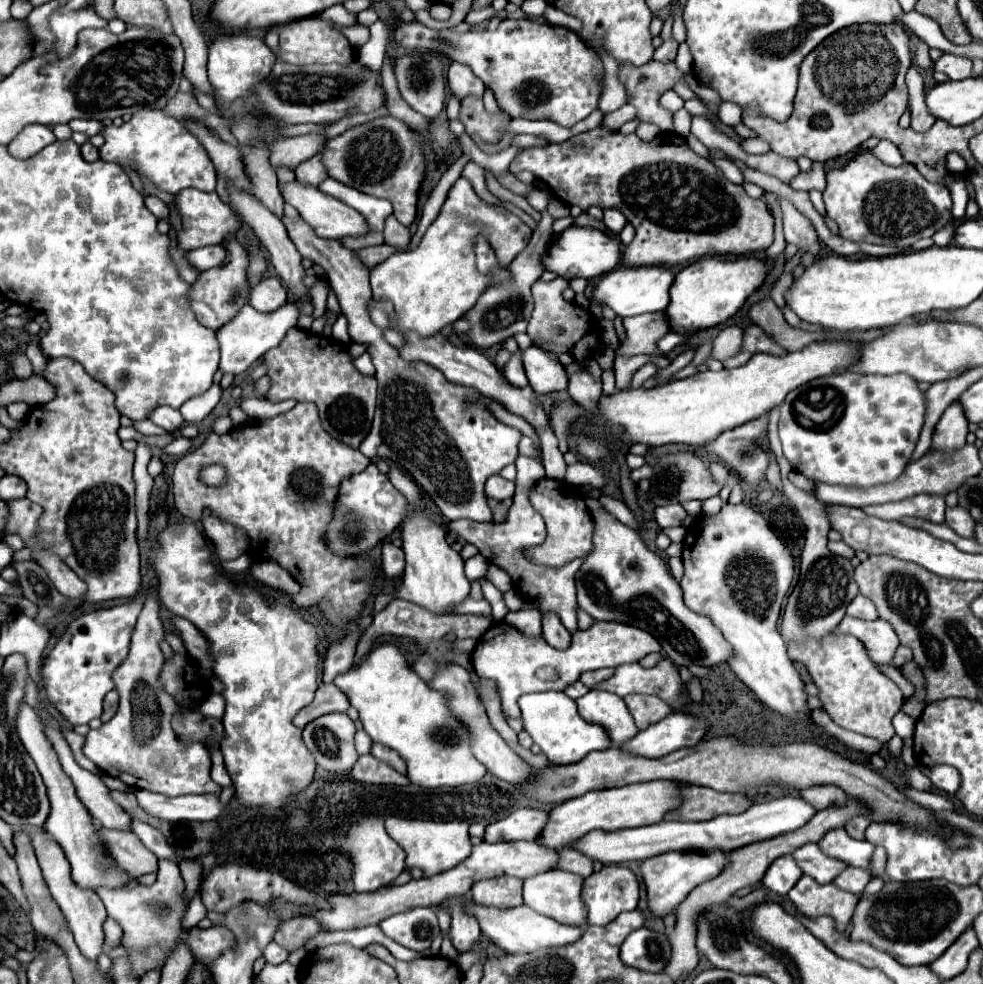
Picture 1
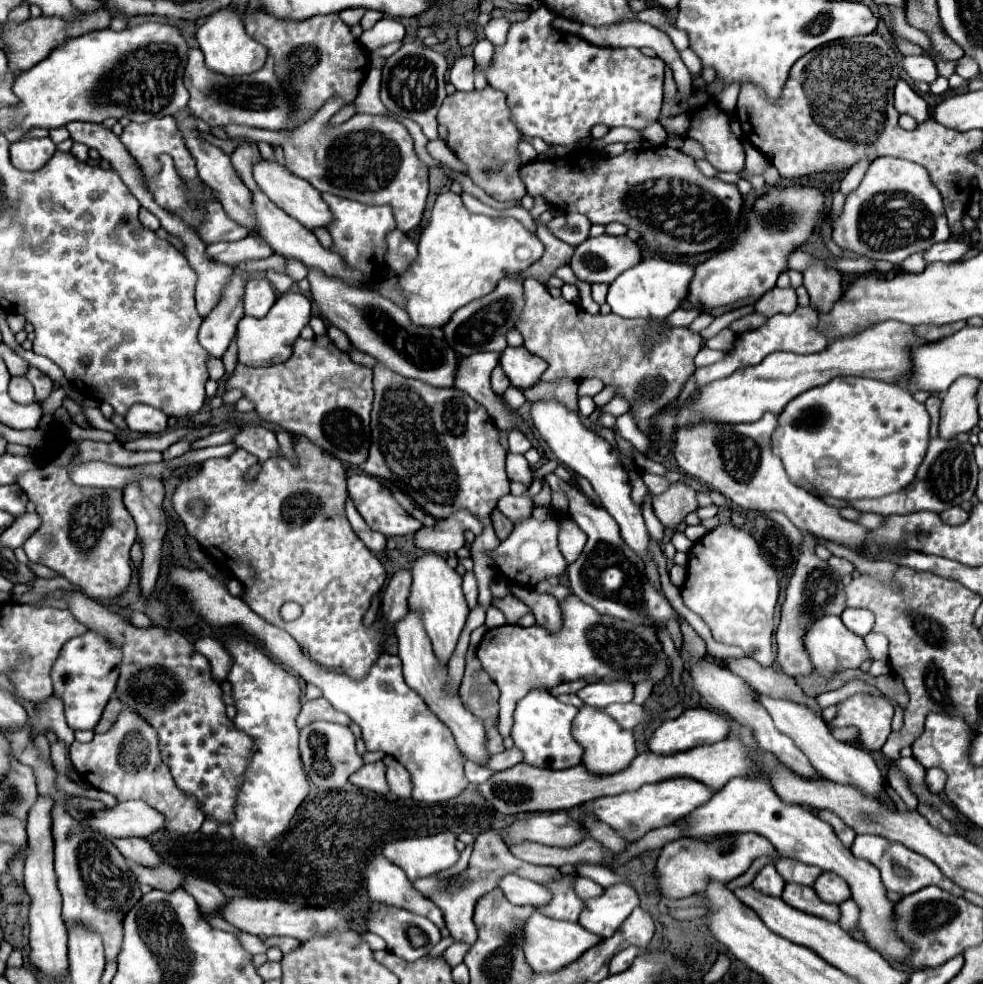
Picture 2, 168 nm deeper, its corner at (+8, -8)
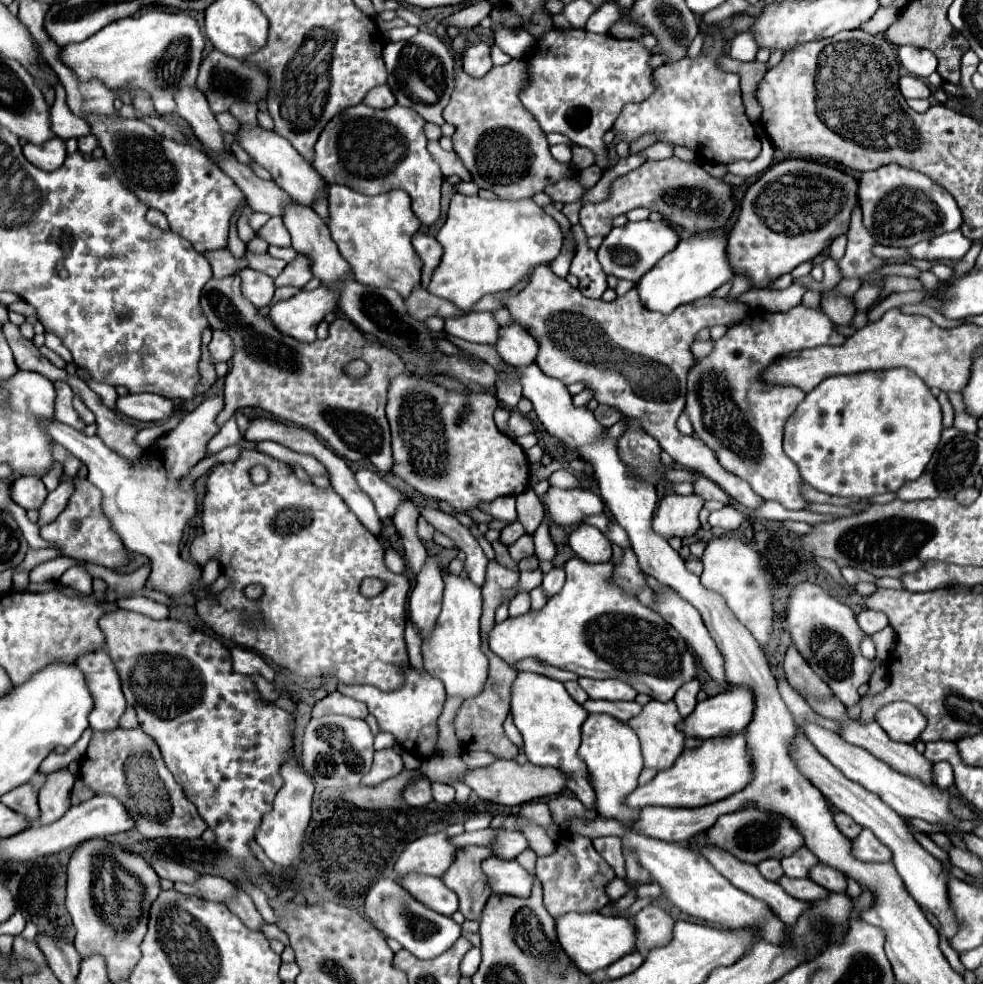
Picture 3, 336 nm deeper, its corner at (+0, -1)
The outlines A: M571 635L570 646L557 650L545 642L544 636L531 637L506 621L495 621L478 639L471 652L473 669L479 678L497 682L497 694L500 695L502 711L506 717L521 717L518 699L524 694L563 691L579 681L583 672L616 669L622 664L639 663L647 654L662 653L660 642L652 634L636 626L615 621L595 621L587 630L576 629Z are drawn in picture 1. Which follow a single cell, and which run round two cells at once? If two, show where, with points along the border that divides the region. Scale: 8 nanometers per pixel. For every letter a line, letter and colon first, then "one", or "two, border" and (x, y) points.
A: one

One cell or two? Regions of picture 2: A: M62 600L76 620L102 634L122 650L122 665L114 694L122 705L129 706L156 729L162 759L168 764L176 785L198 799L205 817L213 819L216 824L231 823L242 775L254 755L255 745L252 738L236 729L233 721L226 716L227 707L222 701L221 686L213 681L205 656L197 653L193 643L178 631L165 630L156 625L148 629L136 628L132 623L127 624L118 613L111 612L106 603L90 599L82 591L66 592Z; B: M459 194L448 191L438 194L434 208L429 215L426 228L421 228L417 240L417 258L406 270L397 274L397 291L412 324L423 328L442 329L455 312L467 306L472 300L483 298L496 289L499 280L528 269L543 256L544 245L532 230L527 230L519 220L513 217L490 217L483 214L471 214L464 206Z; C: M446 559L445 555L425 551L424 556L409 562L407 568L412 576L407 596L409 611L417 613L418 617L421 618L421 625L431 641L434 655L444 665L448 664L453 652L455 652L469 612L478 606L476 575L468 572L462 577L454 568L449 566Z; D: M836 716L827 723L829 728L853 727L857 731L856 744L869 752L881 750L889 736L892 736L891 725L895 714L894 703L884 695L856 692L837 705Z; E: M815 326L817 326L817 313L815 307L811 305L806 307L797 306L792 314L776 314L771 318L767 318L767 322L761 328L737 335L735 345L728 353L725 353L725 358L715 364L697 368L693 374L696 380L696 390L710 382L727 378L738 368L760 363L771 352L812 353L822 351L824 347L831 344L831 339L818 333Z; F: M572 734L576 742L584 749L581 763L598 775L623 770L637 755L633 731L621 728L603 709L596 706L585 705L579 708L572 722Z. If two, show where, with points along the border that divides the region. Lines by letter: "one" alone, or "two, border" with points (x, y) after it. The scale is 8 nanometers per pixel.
A: one
B: one
C: two, border (463, 577), (462, 593), (467, 606), (471, 610)
D: one
E: one
F: one

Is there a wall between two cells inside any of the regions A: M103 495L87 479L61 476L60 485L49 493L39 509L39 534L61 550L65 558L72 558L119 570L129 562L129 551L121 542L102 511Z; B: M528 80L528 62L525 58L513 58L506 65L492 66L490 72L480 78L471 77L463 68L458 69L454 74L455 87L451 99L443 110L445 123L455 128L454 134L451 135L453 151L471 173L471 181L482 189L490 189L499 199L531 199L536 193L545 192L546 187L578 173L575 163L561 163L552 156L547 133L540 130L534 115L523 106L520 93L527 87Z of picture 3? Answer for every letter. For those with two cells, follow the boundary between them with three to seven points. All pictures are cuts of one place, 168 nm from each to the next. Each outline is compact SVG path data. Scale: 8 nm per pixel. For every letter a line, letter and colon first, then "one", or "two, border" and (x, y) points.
A: two, border (61, 482), (70, 480), (74, 490), (61, 511), (49, 522), (39, 526)
B: one

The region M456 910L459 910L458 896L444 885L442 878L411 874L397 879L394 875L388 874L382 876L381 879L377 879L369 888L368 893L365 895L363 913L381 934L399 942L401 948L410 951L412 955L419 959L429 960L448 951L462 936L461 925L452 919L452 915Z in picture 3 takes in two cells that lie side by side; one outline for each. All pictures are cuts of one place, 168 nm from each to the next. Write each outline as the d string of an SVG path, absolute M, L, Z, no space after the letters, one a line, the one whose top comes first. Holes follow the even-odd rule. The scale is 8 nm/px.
M392 874L382 876L372 884L365 895L363 913L373 923L377 931L393 939L419 959L429 960L448 951L462 936L462 927L452 916L436 913L426 907L425 903L406 891L399 880Z
M411 874L398 880L409 894L421 900L421 903L425 903L426 907L436 913L452 916L459 910L458 896L444 885L442 878Z

